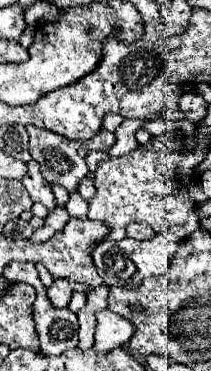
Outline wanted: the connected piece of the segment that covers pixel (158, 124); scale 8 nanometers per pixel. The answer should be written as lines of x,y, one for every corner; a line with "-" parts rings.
154,118
154,120
148,120
144,126
142,126
146,132
150,132
152,136
162,136
166,134
168,130
176,130
176,122
164,122
162,118

